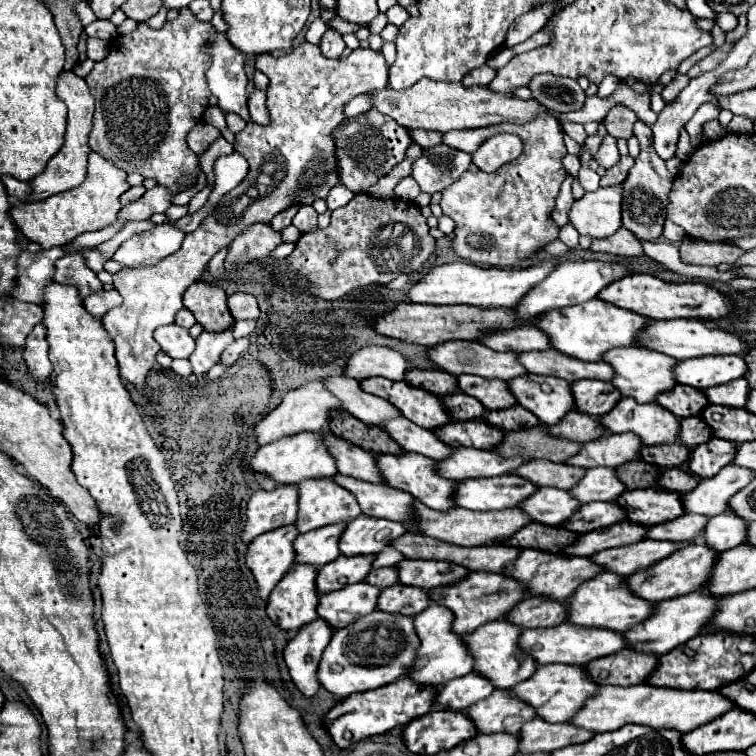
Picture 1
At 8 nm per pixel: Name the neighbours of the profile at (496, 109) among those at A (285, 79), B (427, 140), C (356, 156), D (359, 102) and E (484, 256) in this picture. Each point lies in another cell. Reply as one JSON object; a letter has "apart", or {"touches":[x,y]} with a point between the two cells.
{"A":{"touches":[376,90]},"B":{"touches":[426,130]},"C":{"touches":[391,118]},"D":{"touches":[370,99]},"E":{"touches":[495,123]}}

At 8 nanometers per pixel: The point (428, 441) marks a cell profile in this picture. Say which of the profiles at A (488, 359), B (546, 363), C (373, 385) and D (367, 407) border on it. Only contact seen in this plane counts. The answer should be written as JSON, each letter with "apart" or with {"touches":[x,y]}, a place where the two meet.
{"A":"apart","B":"apart","C":{"touches":[416,424]},"D":{"touches":[392,419]}}

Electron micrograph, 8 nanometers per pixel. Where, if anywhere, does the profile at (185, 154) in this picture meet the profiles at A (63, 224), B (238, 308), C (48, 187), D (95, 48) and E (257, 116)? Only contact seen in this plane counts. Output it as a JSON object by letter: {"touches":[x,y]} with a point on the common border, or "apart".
{"A":{"touches":[109,161]},"B":"apart","C":{"touches":[93,112]},"D":{"touches":[107,53]},"E":"apart"}

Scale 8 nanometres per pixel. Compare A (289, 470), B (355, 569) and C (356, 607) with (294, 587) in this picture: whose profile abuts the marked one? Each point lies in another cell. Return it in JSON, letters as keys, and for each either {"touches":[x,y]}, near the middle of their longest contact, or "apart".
{"A":"apart","B":{"touches":[316,583]},"C":{"touches":[318,606]}}

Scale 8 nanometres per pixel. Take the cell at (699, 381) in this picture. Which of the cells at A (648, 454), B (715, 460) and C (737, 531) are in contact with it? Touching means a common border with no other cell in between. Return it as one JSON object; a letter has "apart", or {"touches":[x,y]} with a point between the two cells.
{"A":"apart","B":"apart","C":"apart"}

